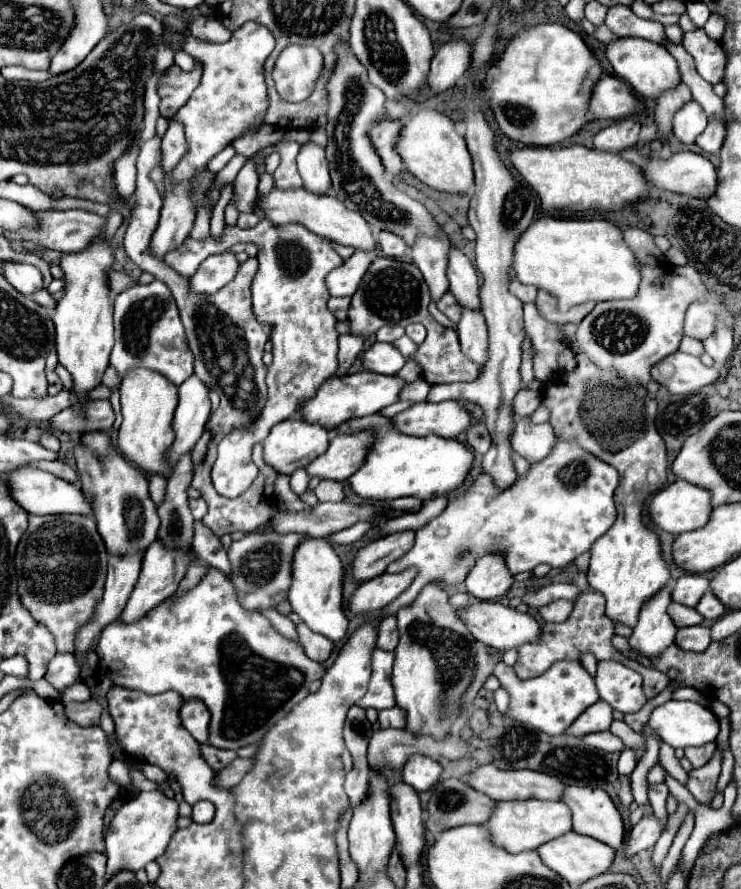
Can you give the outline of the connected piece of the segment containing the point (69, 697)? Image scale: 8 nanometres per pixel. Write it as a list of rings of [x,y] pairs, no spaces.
[[[78,681],[72,687],[68,687],[60,697],[62,703],[66,703],[66,701],[86,701],[86,699],[90,699],[90,689],[86,687],[84,681]]]

